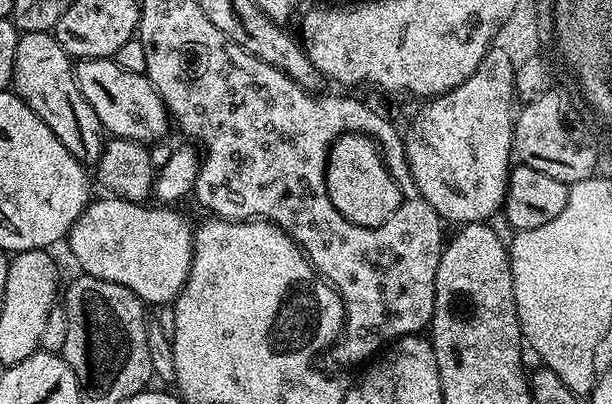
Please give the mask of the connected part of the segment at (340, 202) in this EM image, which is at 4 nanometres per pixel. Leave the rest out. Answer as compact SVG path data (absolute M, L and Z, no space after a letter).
M342 135L330 149L326 164L326 188L334 208L361 227L380 227L403 200L401 187L387 171L377 144L366 135Z

